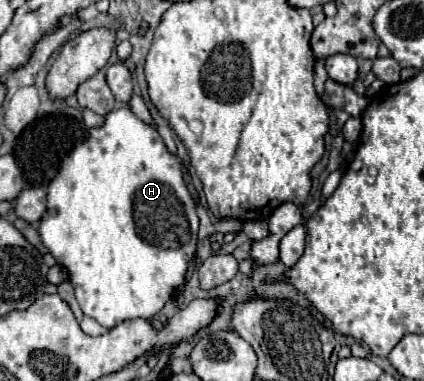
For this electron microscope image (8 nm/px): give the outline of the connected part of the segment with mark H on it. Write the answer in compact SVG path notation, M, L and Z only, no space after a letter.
M120 107L110 111L108 115L104 115L104 125L102 127L94 127L88 129L88 137L86 141L82 141L78 147L72 149L72 153L68 153L64 157L64 163L60 165L60 171L56 173L56 179L52 179L50 187L48 187L48 209L40 219L40 239L44 243L44 247L54 255L56 263L60 267L66 269L68 273L68 281L72 283L74 291L76 291L76 299L80 309L90 315L92 319L96 319L98 323L102 323L106 329L112 329L116 325L120 325L122 321L128 319L150 319L156 313L162 311L162 307L166 305L166 301L172 299L174 291L178 287L184 285L184 277L188 271L190 261L194 259L196 253L196 241L198 241L198 215L196 215L196 205L188 193L188 187L184 183L184 175L182 175L182 167L176 155L172 155L162 137L158 135L158 131L140 121L128 107Z

